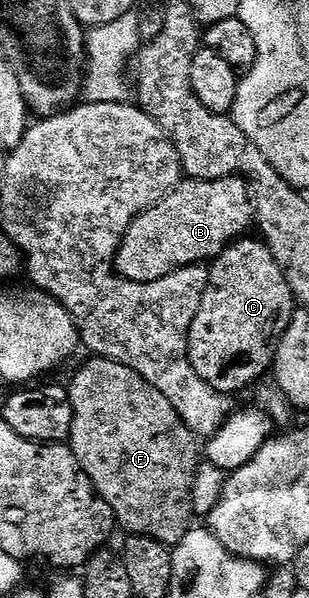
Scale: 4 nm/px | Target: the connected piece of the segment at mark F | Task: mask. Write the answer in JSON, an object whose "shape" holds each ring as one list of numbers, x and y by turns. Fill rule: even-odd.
{"shape":[[92,357,89,360,89,363,84,363,77,369,72,383,69,382,67,384,70,405,74,409,72,438,70,440,74,457,78,457,78,465,82,465,86,477,90,477,94,489,106,501,106,505,110,505,117,524,121,528,125,527,125,532,133,535,148,535,152,539,157,539,160,543,167,543,169,545,180,543,182,537,186,537,186,533,193,530,194,527,194,523,192,523,194,522,192,513,194,473,196,472,196,466,202,461,202,447,198,442,198,436,184,424,182,417,178,417,174,405,170,405,170,401,166,401,166,397,162,397,162,393,158,393,158,389,154,389,154,385,150,385,150,381,146,381,141,375,134,373,134,369,130,369,118,361,110,361,109,359]]}

